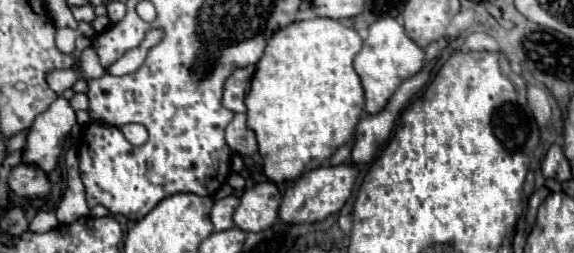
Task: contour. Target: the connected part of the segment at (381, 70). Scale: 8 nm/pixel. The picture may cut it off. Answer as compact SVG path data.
M384 16L376 20L368 28L368 38L364 40L362 50L354 58L354 68L362 80L364 94L366 94L366 112L378 114L386 106L394 90L400 86L400 82L420 72L422 66L424 66L424 50L408 38L404 26L392 16Z

